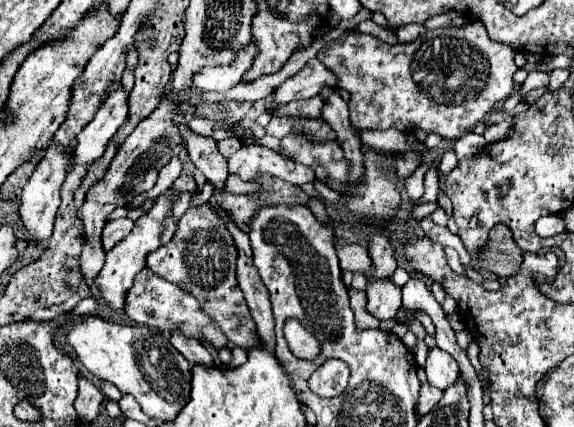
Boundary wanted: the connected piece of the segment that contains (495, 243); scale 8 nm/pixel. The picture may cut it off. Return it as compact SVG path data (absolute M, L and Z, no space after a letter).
M499 226L499 234L491 234L483 252L473 256L473 264L495 272L499 278L509 278L519 272L523 262L523 252L511 238L505 226Z

